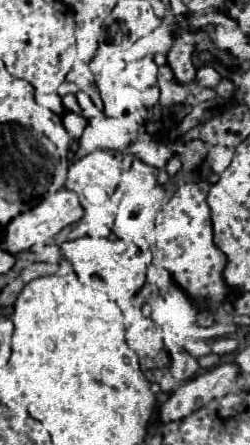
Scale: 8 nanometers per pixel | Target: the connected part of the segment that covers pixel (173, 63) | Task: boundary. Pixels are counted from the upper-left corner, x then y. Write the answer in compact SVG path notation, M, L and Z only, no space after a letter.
M175 44L169 50L167 60L169 60L169 66L173 68L175 77L181 83L188 83L195 79L196 68L193 65L187 44Z

